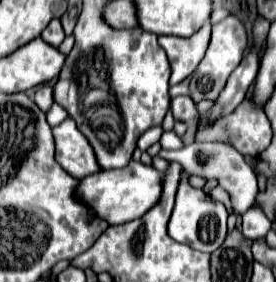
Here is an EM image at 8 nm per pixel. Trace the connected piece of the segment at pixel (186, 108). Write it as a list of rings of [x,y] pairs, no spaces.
[[[175,97],[175,99],[171,99],[171,113],[173,113],[173,117],[177,121],[185,121],[185,123],[191,121],[197,115],[195,103],[189,97]]]

